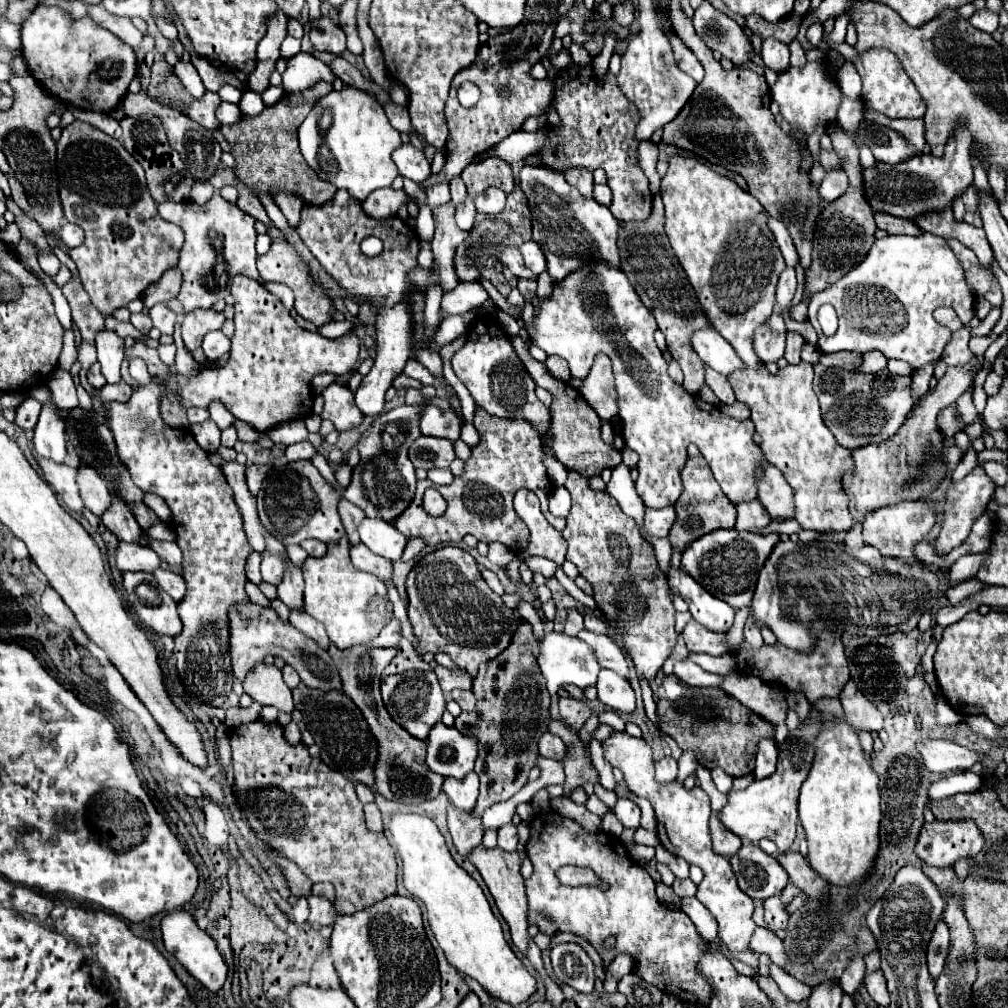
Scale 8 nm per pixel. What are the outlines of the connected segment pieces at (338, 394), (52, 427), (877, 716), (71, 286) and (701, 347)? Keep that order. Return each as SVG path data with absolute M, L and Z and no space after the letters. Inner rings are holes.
M331 384L323 390L325 408L321 412L323 418L331 420L337 430L353 430L363 422L363 414L357 410L353 402L353 392L343 384Z
M53 398L43 404L39 422L35 426L35 438L33 438L35 452L39 456L45 456L53 462L63 462L67 448L65 448L65 422L59 416L57 404Z
M849 680L845 688L839 694L841 706L845 710L845 720L855 730L867 730L867 732L879 732L883 728L883 716L881 712L859 692L857 684Z
M71 276L71 280L63 286L63 296L71 306L73 322L79 326L81 338L93 342L95 332L103 330L103 314L93 308L93 304L89 302L89 294L85 294L85 288L81 286L81 280L77 276Z
M715 328L697 330L693 334L693 348L709 368L713 368L723 376L729 376L745 368L733 346Z

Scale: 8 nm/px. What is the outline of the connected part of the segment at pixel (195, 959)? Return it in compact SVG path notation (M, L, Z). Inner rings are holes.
M177 910L177 912L167 914L161 920L161 932L163 932L163 942L165 942L167 952L171 952L193 978L197 978L211 992L221 990L221 986L227 978L227 964L223 962L213 938L197 926L195 918L189 912Z

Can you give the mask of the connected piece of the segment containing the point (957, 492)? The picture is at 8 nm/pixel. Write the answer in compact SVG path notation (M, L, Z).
M977 466L971 474L967 474L963 480L951 482L951 486L949 486L949 490L947 490L947 500L945 500L945 504L943 504L941 534L939 534L939 538L937 538L937 550L939 550L941 554L949 554L955 546L959 546L959 544L965 542L965 538L967 538L969 532L971 532L971 526L973 526L975 518L985 512L987 502L989 502L993 490L995 490L993 480L991 480L991 478L983 472L983 468L979 468L979 466Z

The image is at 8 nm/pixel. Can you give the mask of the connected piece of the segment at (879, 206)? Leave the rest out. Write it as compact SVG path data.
M961 130L953 134L951 140L947 140L943 158L923 154L893 166L877 162L873 168L865 168L863 186L865 186L865 194L869 198L871 208L877 212L887 212L899 218L913 220L919 214L949 206L973 182L973 168L969 160L971 144L973 144L973 138L969 138L969 130Z

